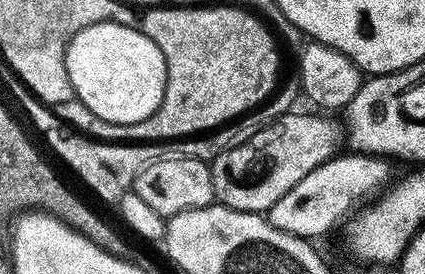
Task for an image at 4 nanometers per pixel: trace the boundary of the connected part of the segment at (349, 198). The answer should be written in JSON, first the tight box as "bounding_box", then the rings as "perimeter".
{"bounding_box":[268,153,393,241],"perimeter":[[[347,153],[348,155],[338,155],[335,159],[331,159],[326,165],[320,166],[310,173],[301,184],[296,185],[294,189],[282,197],[278,201],[278,205],[268,214],[269,223],[274,225],[276,229],[298,236],[300,239],[316,241],[318,237],[324,237],[332,232],[337,226],[337,229],[351,216],[350,212],[356,204],[362,199],[370,196],[372,193],[381,192],[388,184],[392,177],[393,164],[383,156],[361,155],[359,153]]]}

